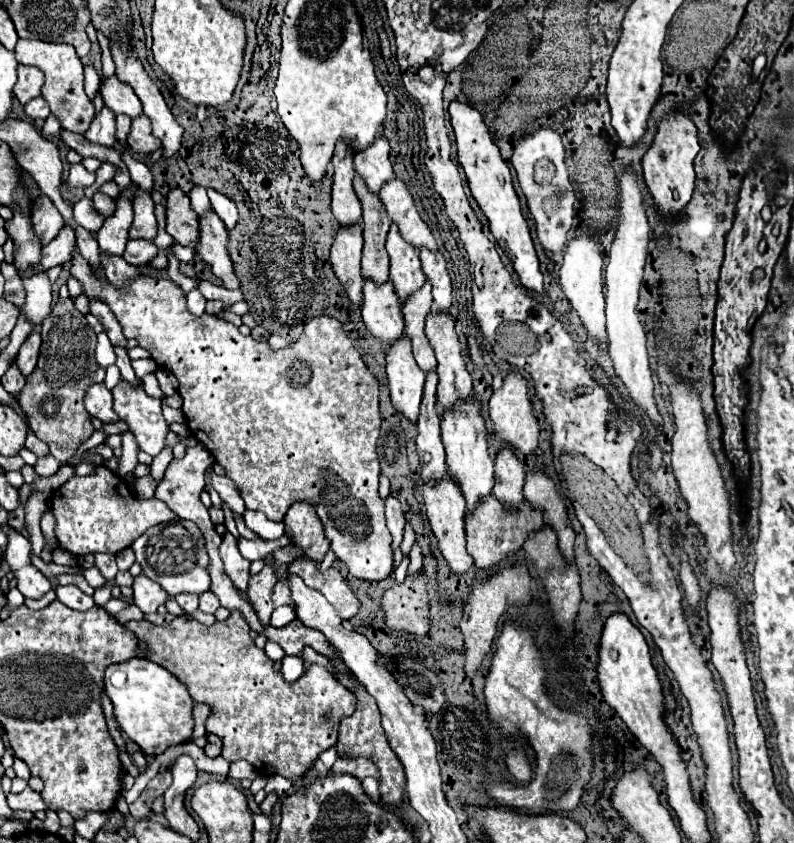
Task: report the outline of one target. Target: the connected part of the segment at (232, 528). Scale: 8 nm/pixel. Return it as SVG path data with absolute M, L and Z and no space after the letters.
M222 502L222 509L225 514L224 525L225 525L226 529L229 532L231 532L236 539L239 539L240 535L239 535L237 528L236 528L236 523L235 523L234 517L233 517L232 510L225 502Z

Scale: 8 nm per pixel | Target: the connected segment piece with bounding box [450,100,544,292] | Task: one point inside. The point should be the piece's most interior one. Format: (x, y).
(489, 177)

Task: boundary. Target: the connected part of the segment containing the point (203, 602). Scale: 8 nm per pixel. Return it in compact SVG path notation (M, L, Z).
M204 592L200 594L200 610L214 614L220 608L220 600L216 600L214 592Z

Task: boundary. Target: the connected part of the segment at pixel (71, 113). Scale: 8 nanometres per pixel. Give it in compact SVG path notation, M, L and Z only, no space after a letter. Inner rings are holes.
M18 40L16 58L20 64L36 66L44 72L46 82L42 86L42 98L50 104L50 110L58 118L60 126L64 130L84 134L88 130L88 124L94 118L94 104L90 102L90 98L84 92L82 62L80 62L76 50L70 44L50 44L50 42L40 42L40 40Z

